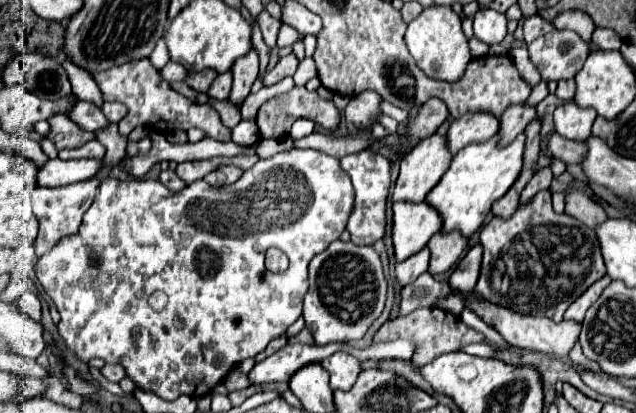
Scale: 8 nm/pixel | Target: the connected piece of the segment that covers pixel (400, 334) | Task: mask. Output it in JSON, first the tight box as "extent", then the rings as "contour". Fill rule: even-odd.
{"extent":[373,307,487,367],"contour":[[[423,307],[417,309],[405,317],[395,317],[395,319],[387,319],[379,331],[373,335],[373,343],[381,343],[381,341],[393,341],[393,339],[407,339],[415,343],[415,353],[413,353],[413,365],[415,367],[425,367],[429,361],[433,361],[435,357],[449,353],[449,351],[457,351],[463,349],[469,343],[487,343],[487,337],[471,327],[467,327],[457,315],[441,309],[441,307]]]}

